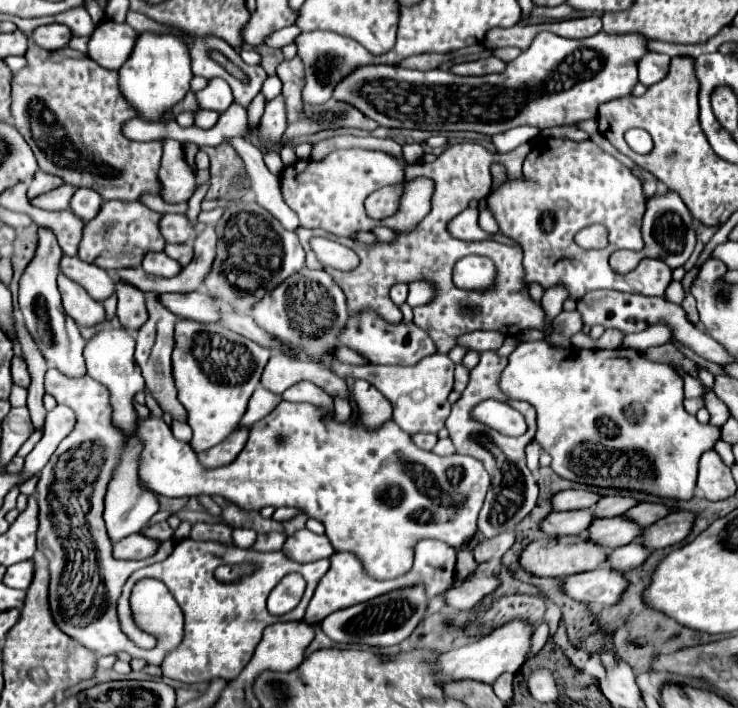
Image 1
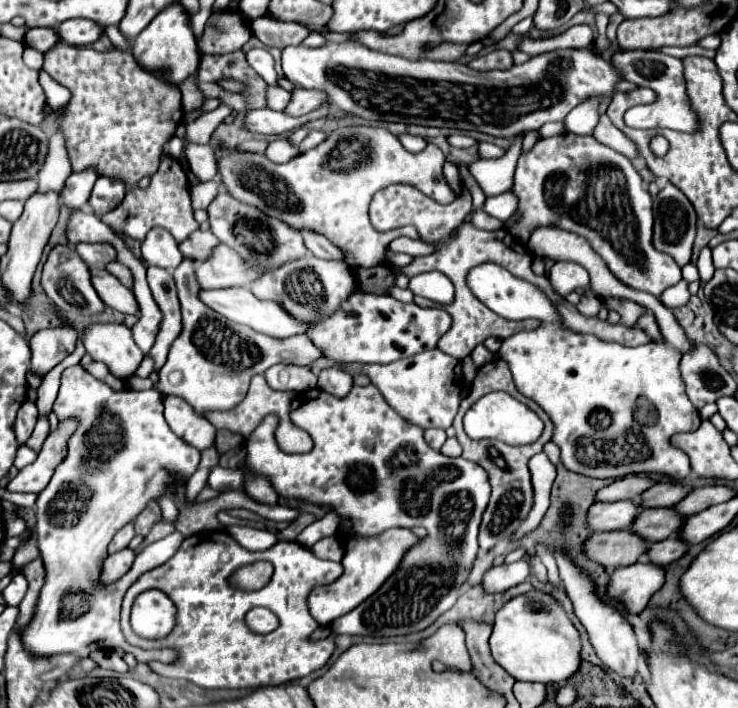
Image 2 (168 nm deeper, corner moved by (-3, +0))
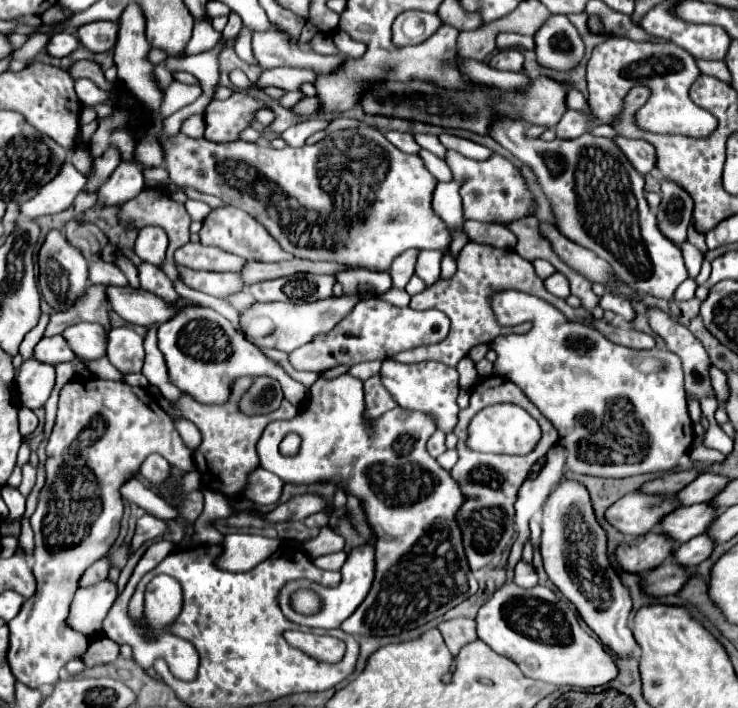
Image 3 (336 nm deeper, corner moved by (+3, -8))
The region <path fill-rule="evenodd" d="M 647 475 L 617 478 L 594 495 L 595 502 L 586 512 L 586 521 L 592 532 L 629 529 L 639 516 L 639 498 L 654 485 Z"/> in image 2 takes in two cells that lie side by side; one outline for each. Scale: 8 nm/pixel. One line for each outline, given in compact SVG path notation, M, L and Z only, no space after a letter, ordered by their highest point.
M645 474L621 477L617 478L611 485L602 487L602 489L595 493L594 499L595 502L638 501L640 494L654 484L655 482Z
M633 500L594 502L586 512L586 521L592 532L629 529L639 510L639 502Z

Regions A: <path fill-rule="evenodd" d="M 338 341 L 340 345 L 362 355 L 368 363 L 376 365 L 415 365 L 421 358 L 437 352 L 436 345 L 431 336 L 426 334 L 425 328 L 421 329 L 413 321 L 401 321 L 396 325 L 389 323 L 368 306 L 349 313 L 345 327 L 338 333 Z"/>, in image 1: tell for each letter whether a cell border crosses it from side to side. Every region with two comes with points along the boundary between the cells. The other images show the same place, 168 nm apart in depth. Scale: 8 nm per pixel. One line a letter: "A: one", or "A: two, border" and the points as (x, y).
A: one

